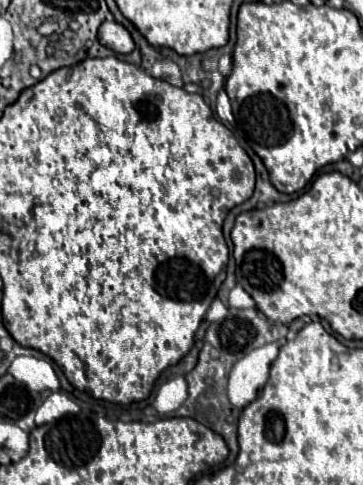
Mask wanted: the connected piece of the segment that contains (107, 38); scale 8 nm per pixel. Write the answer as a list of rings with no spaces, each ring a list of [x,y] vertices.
[[[103,22],[99,28],[99,42],[117,54],[129,54],[135,48],[129,30],[119,22]]]

